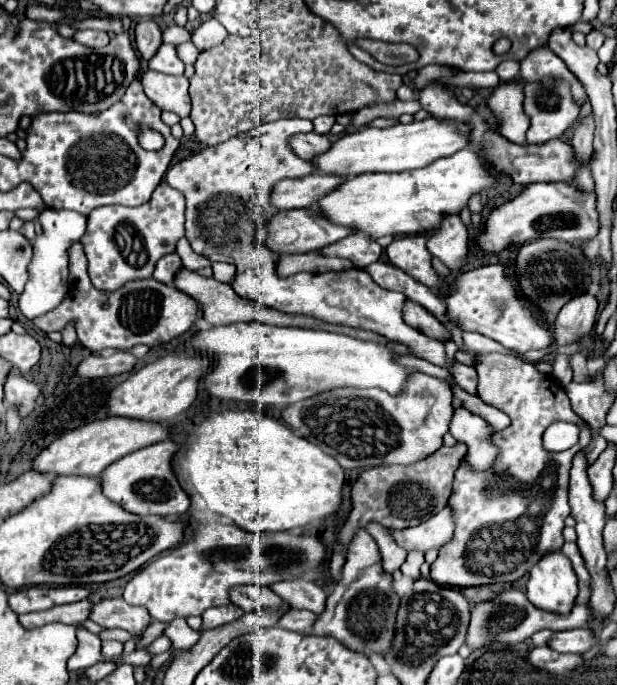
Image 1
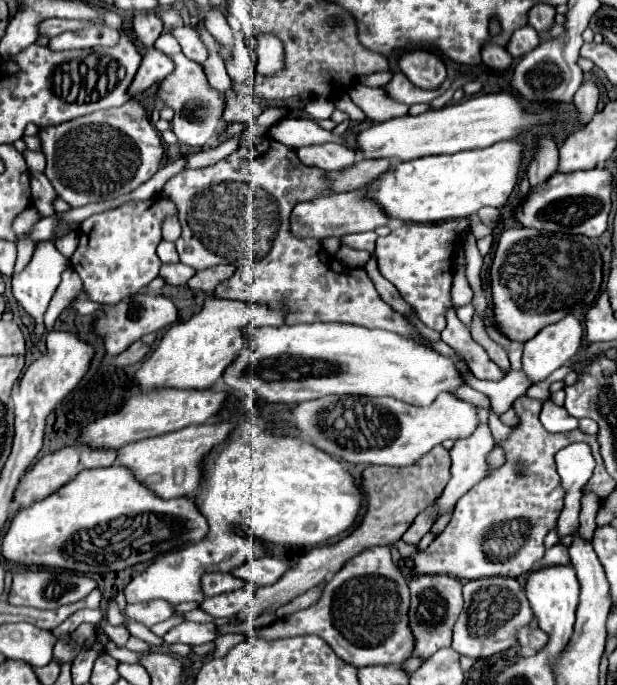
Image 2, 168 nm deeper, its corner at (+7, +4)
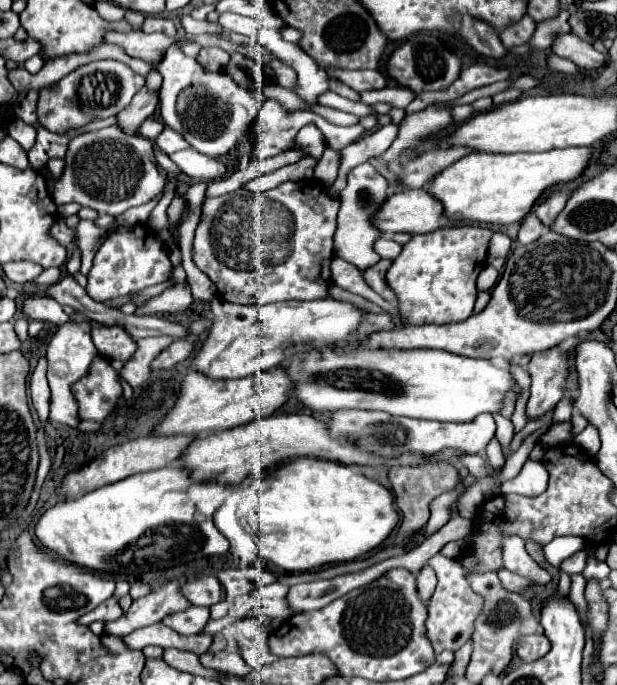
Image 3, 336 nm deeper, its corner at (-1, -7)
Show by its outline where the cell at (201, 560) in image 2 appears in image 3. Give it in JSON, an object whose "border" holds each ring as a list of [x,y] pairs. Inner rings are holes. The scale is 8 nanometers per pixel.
{"border":[[[184,577],[172,579],[166,585],[162,585],[160,589],[150,591],[146,597],[134,601],[128,615],[122,615],[120,619],[104,625],[104,633],[124,637],[138,627],[158,623],[162,617],[170,613],[188,609],[190,603],[188,599],[184,599],[184,595],[180,595],[180,583],[184,583]]]}

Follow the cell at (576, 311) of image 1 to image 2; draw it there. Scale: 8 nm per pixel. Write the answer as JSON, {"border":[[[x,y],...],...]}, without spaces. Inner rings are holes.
{"border":[[[576,316],[542,328],[524,344],[522,370],[532,384],[546,380],[554,370],[566,366],[582,342],[582,324]]]}

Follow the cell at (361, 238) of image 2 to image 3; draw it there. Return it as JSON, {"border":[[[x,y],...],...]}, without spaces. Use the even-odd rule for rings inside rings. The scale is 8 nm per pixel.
{"border":[[[380,237],[380,239],[376,239],[376,243],[374,243],[374,251],[376,251],[380,257],[384,257],[384,259],[394,259],[394,257],[400,253],[400,245],[394,243],[394,241],[388,239],[388,237]]]}

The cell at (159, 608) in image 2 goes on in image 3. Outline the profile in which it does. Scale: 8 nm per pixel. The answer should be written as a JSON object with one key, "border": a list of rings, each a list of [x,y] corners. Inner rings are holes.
{"border":[[[188,607],[186,611],[172,613],[162,619],[162,625],[168,625],[180,635],[194,635],[200,633],[210,617],[208,607]]]}

